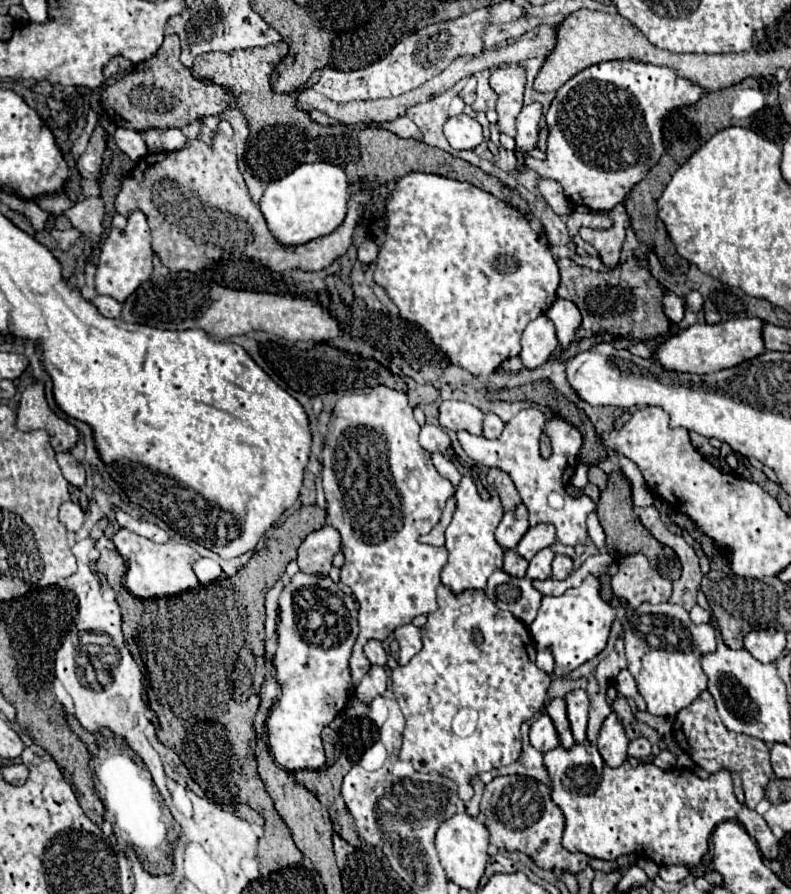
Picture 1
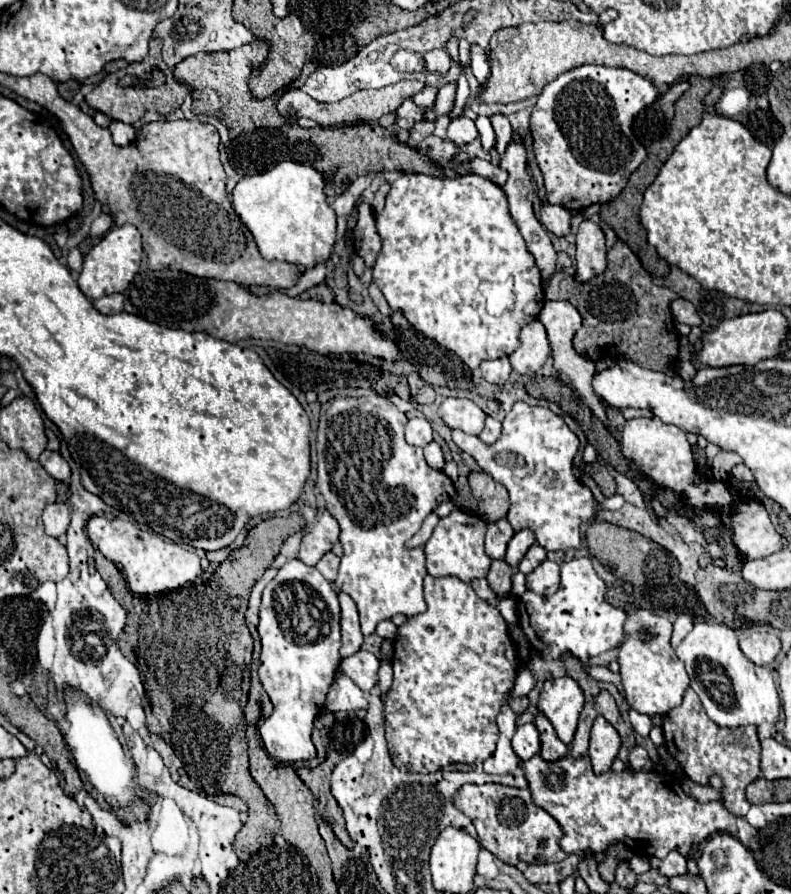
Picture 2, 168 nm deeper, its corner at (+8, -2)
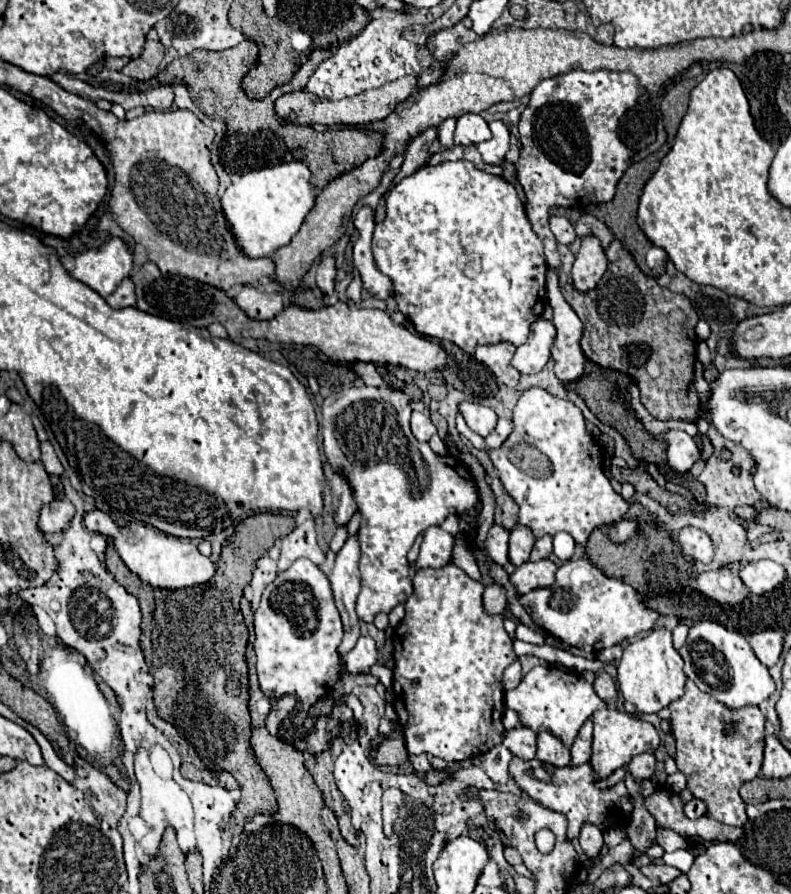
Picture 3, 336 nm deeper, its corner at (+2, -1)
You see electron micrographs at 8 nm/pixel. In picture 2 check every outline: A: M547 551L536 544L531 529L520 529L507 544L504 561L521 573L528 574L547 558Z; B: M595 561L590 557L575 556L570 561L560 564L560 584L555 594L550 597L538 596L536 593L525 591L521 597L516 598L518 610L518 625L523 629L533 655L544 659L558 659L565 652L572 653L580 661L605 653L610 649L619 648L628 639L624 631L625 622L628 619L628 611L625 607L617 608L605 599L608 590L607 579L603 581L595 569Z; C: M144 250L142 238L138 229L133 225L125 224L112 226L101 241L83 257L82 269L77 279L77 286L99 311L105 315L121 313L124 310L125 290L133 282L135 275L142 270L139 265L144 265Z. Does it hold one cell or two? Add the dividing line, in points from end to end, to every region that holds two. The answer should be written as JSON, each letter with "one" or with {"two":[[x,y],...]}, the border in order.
{"A":{"two":[[535,544],[524,553],[518,562],[517,568]]},"B":"one","C":{"two":[[123,293],[112,292],[92,300]]}}

